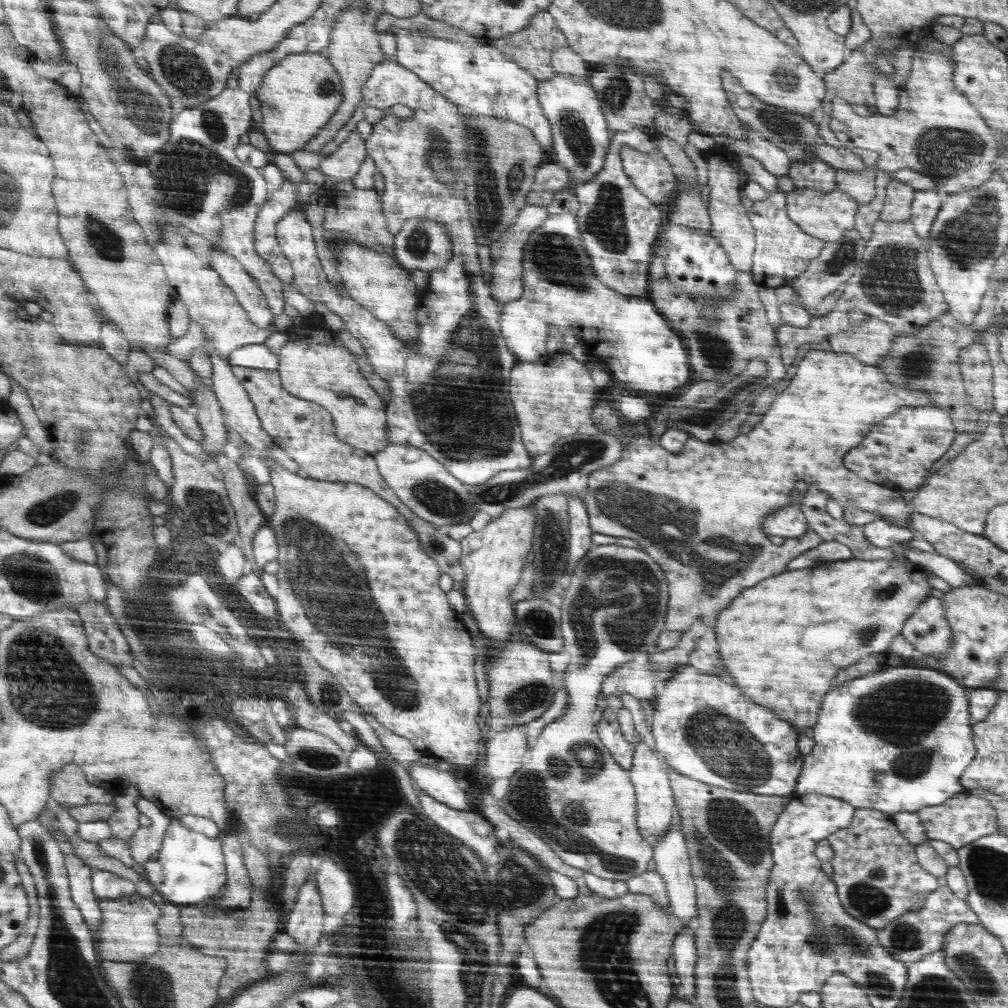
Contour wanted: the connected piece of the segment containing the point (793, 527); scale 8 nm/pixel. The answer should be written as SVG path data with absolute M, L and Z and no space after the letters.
M798 504L782 505L768 513L762 521L762 532L784 538L800 538L809 526Z

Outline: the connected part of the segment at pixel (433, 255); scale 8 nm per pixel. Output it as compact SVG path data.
M410 218L396 235L395 260L403 269L434 272L453 258L453 243L435 220Z

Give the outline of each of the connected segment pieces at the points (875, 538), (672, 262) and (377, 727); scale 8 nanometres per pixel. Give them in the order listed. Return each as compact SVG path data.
M876 518L874 522L863 526L864 536L877 547L894 547L895 544L906 542L914 536L914 529L894 525L893 522Z
M667 223L661 238L655 242L655 253L663 258L666 277L676 288L692 296L724 298L736 289L735 276L737 269L729 260L729 253L722 248L710 232L688 228L678 224Z
M360 711L360 713L372 727L374 734L376 734L378 740L380 740L380 744L385 748L390 758L408 767L410 763L417 762L419 757L424 755L410 740L384 728L371 714L362 711Z

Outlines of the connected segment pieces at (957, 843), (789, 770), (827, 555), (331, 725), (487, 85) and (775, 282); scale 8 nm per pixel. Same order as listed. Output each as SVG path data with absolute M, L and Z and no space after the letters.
M967 792L956 795L943 804L924 807L917 814L922 820L922 825L926 826L926 835L930 840L942 840L956 850L966 846L966 844L974 843L974 840L999 832L997 812L990 806L990 801L969 795Z
M690 665L678 666L673 678L666 682L662 694L655 698L649 709L654 714L652 734L656 750L667 766L676 772L728 790L771 796L795 795L803 768L802 756L796 748L796 729L772 709L744 696L723 676L701 673Z
M824 541L815 548L793 558L788 563L787 570L802 570L810 567L819 567L826 563L834 563L852 558L852 549L848 545L838 541Z
M294 684L290 688L290 700L286 704L290 704L291 708L294 708L294 726L325 734L348 754L360 744L358 737L354 733L346 735L340 729L339 720L332 720L326 713L316 708L309 701L305 688L300 688L300 686Z
M389 28L395 36L396 55L393 57L404 68L421 77L437 89L452 104L474 115L496 117L529 128L542 148L552 151L552 125L537 97L537 80L500 49L486 45L468 48L454 39L439 37L428 31Z
M738 156L739 165L754 181L768 192L768 197L756 201L750 207L748 215L756 229L756 251L753 256L753 279L761 286L776 288L796 279L806 270L813 259L821 255L824 242L818 237L810 236L786 215L786 196L784 190L776 192L776 175L764 167L753 156Z

